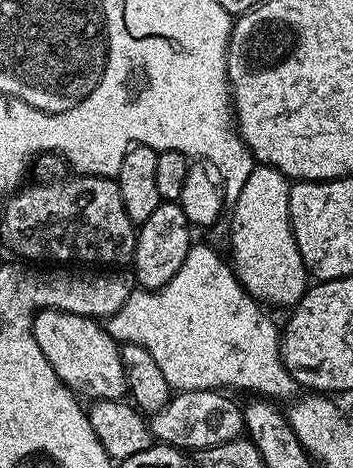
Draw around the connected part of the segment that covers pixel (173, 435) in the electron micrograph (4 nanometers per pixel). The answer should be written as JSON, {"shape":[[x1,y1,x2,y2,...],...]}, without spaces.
{"shape":[[188,389,174,394,160,411,150,416,154,438,182,451,196,451,242,436,244,412,229,397,232,396,210,389]]}

